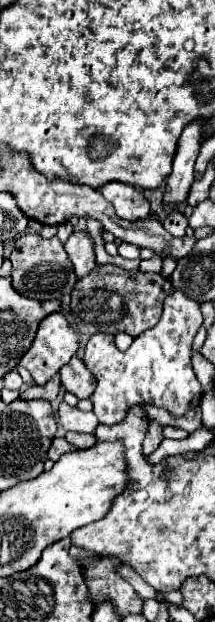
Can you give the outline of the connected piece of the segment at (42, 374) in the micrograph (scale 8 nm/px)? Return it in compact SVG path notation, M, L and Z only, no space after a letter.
M60 311L42 319L32 347L20 359L20 365L26 367L36 385L44 385L52 375L60 371L62 365L70 361L70 357L78 349L78 335L68 325Z

